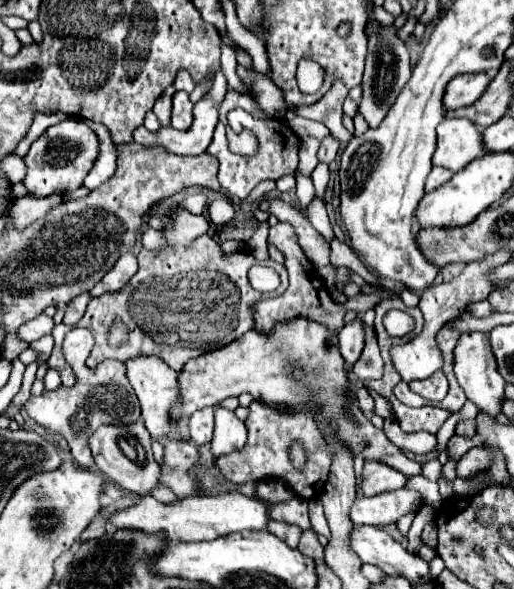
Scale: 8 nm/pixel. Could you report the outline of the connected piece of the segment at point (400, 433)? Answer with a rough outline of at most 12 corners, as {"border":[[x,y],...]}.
{"border":[[395,420],[383,432],[402,450],[435,457],[436,437],[425,431],[404,432]]}

